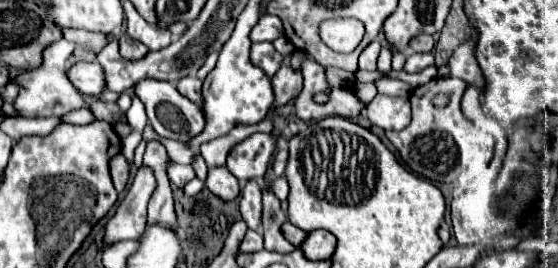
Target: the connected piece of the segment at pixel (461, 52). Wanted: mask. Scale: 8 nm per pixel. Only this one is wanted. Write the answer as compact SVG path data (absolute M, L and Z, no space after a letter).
M471 40L461 44L451 60L449 60L449 66L451 66L451 74L465 80L465 82L471 82L475 86L479 86L479 90L483 88L483 74L481 74L481 68L473 56L473 44Z

